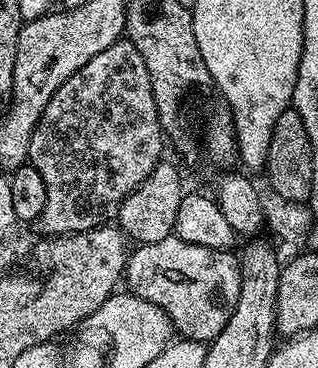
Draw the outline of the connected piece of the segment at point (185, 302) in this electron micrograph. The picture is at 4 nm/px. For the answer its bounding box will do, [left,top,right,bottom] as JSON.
[123,235,241,344]

